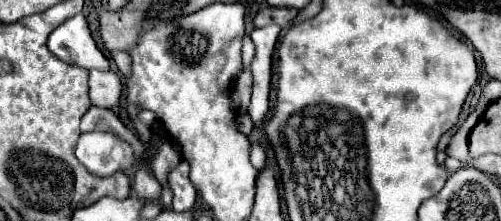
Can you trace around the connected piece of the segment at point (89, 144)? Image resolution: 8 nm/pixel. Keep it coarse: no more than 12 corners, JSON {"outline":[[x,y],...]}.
{"outline":[[82,133],[74,153],[98,177],[136,161],[128,141]]}

